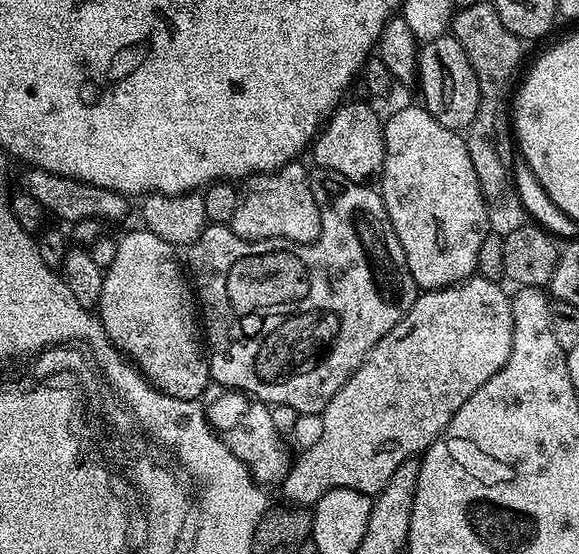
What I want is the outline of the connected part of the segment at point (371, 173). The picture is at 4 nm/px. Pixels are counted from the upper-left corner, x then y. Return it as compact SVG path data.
M341 102L321 126L311 148L316 167L334 169L355 183L371 184L384 170L384 124L373 104Z

